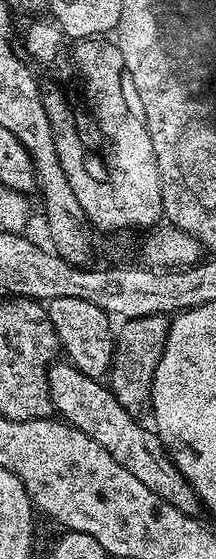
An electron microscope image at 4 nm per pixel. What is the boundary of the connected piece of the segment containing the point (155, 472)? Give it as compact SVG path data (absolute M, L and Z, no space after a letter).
M58 360L48 372L48 388L57 417L67 426L74 426L96 440L96 444L100 444L100 448L104 448L104 452L108 452L108 456L112 456L112 460L120 464L120 468L128 468L128 472L132 472L132 476L136 476L140 484L152 488L152 492L168 500L172 508L180 508L180 512L185 514L199 513L198 495L194 493L190 481L178 471L176 464L170 459L157 433L149 425L141 426L139 419L129 414L120 404L120 400L116 400L105 381L88 377L75 366L71 366L69 361Z

